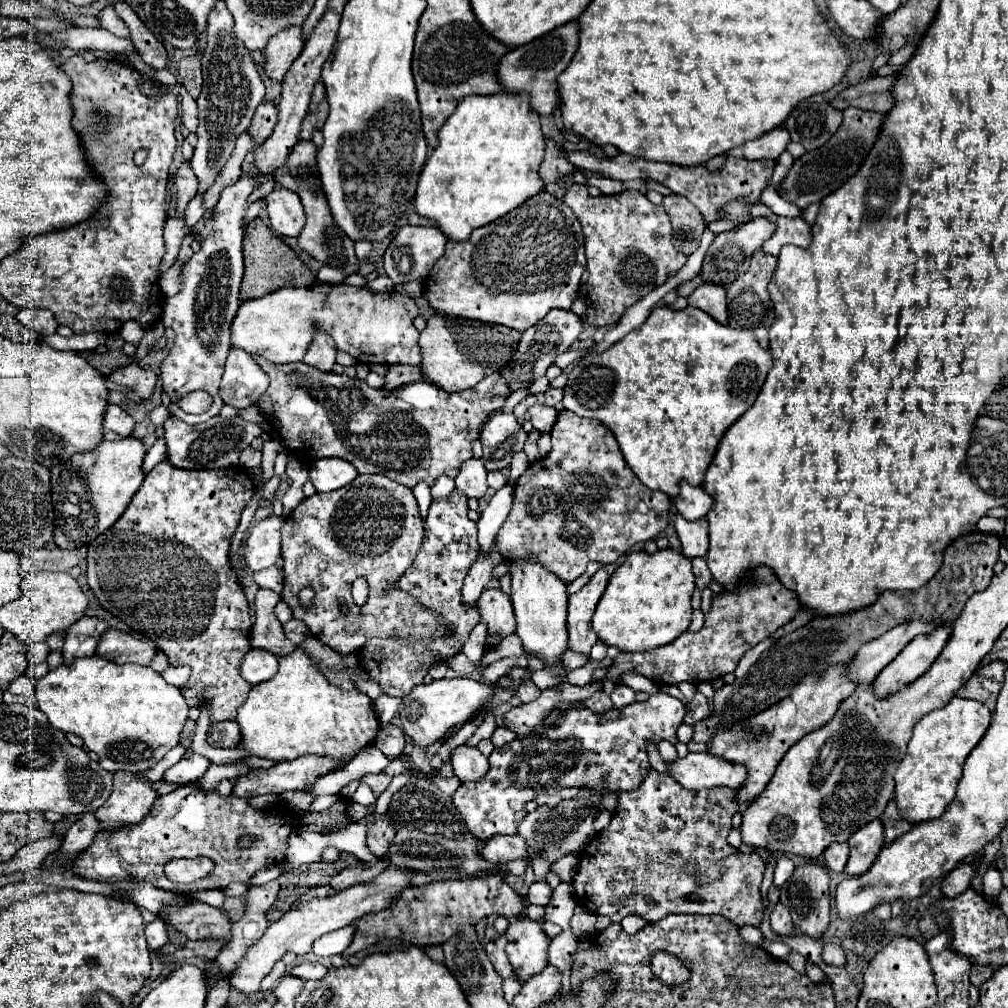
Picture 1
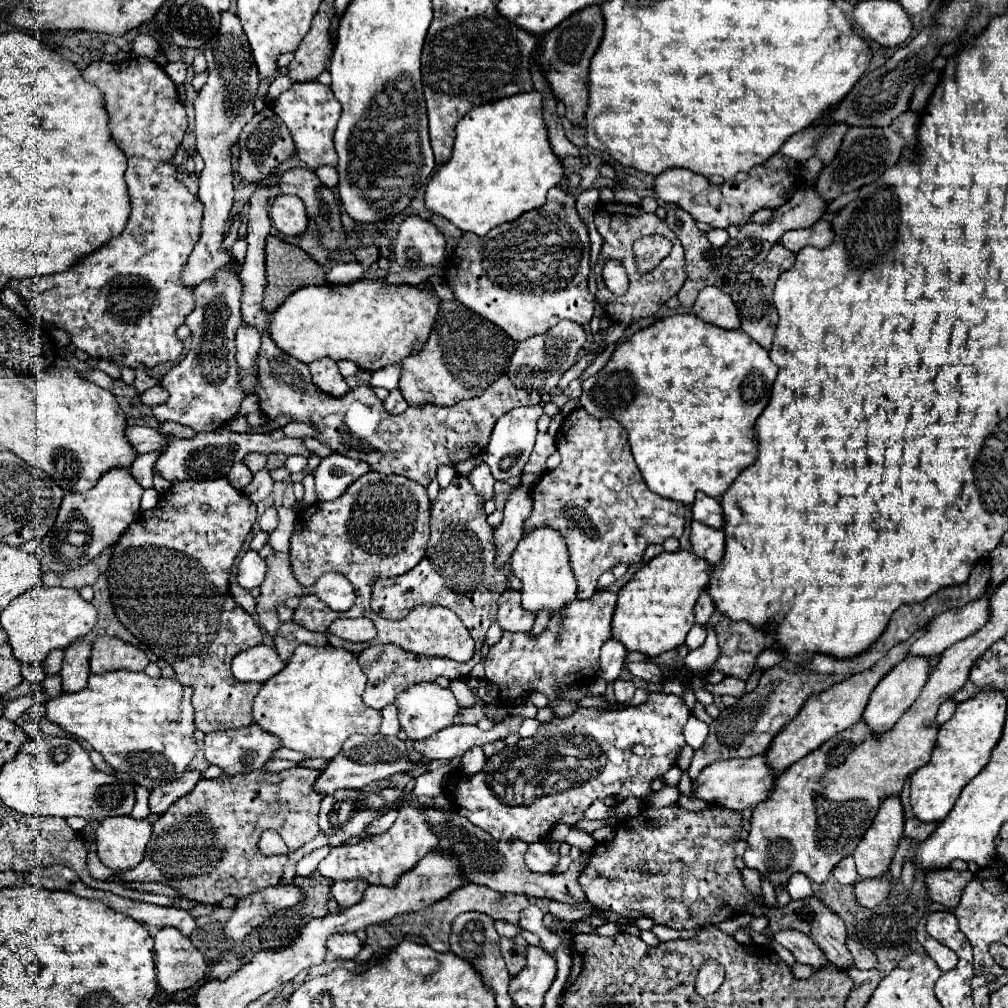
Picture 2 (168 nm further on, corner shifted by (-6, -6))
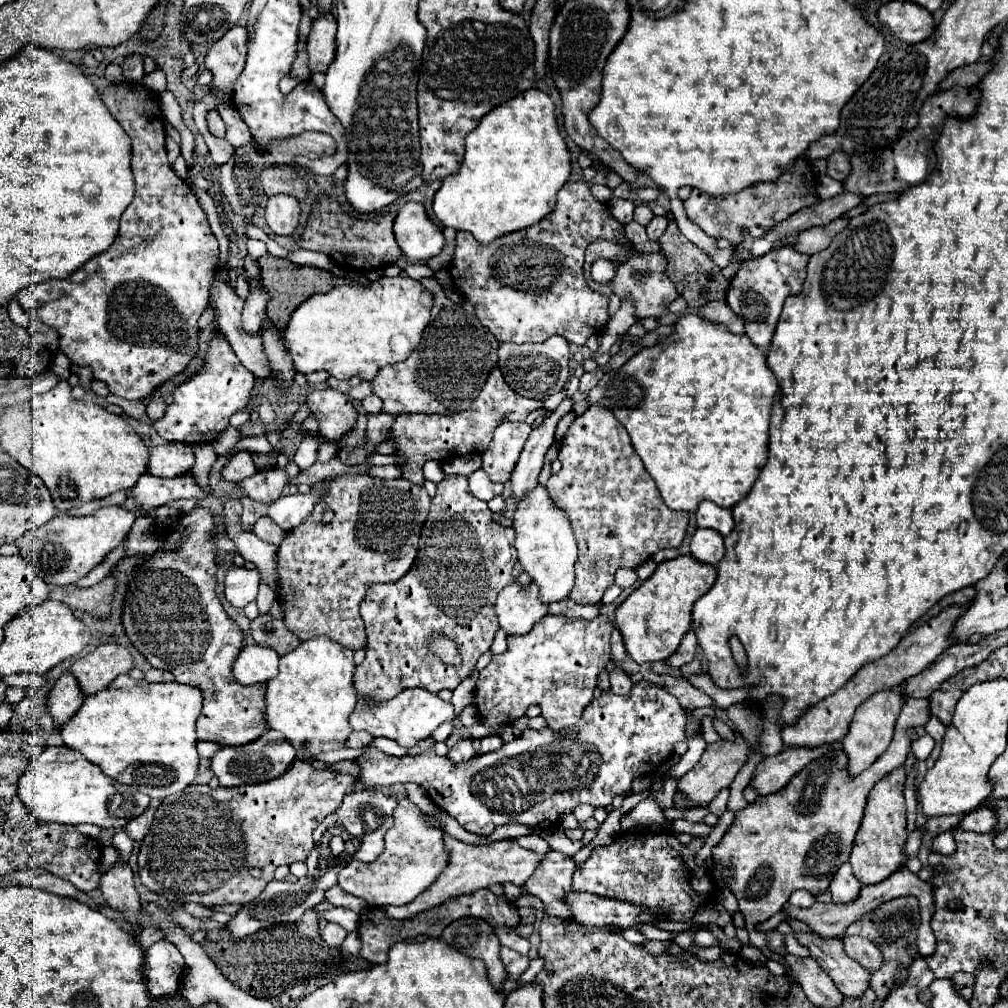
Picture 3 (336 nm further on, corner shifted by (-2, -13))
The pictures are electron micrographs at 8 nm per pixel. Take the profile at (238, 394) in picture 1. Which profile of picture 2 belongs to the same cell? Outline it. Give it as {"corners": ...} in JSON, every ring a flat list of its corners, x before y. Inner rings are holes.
{"corners":[[240,323,236,329,236,361,242,371,242,387,252,393,256,387,256,375,252,373,252,365,258,359,258,349,260,349,260,333,254,327,248,327,248,323]]}

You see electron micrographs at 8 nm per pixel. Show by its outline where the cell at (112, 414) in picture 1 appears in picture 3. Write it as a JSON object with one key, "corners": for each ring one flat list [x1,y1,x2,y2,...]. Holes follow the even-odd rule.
{"corners":[[166,442,162,446,150,448,148,456,148,472,154,476,176,476,184,474,192,468,194,454,192,446,180,442]]}

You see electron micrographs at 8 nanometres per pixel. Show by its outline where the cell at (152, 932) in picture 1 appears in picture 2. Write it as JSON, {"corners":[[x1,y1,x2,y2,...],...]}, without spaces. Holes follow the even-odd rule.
{"corners":[[162,927,154,937,158,985,166,993,194,987,206,975,204,955,192,945,190,937,174,927]]}

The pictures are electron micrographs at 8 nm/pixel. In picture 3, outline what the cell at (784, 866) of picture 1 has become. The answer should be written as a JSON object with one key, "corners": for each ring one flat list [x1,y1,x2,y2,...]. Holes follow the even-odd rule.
{"corners":[[796,890,796,892,792,892,792,896,790,896,790,904,792,904,792,906,808,908,808,906,812,906,814,902,816,902,816,898,814,898,812,894,808,894,806,890]]}

